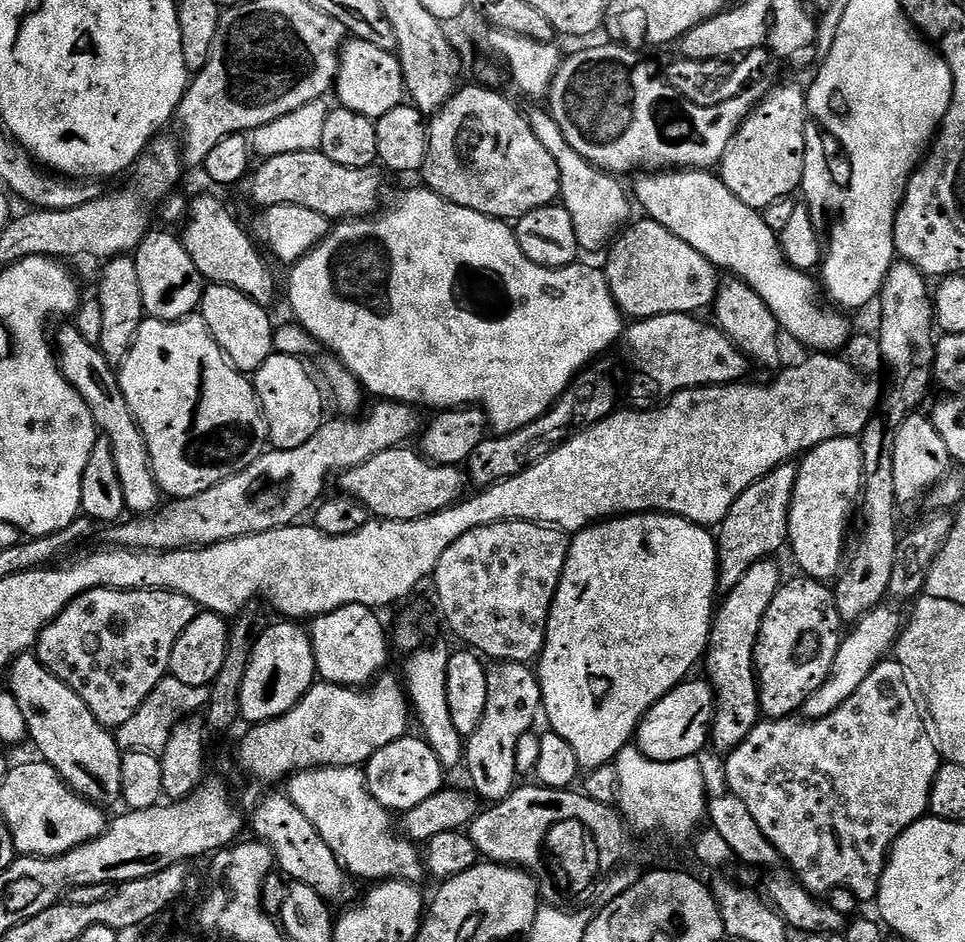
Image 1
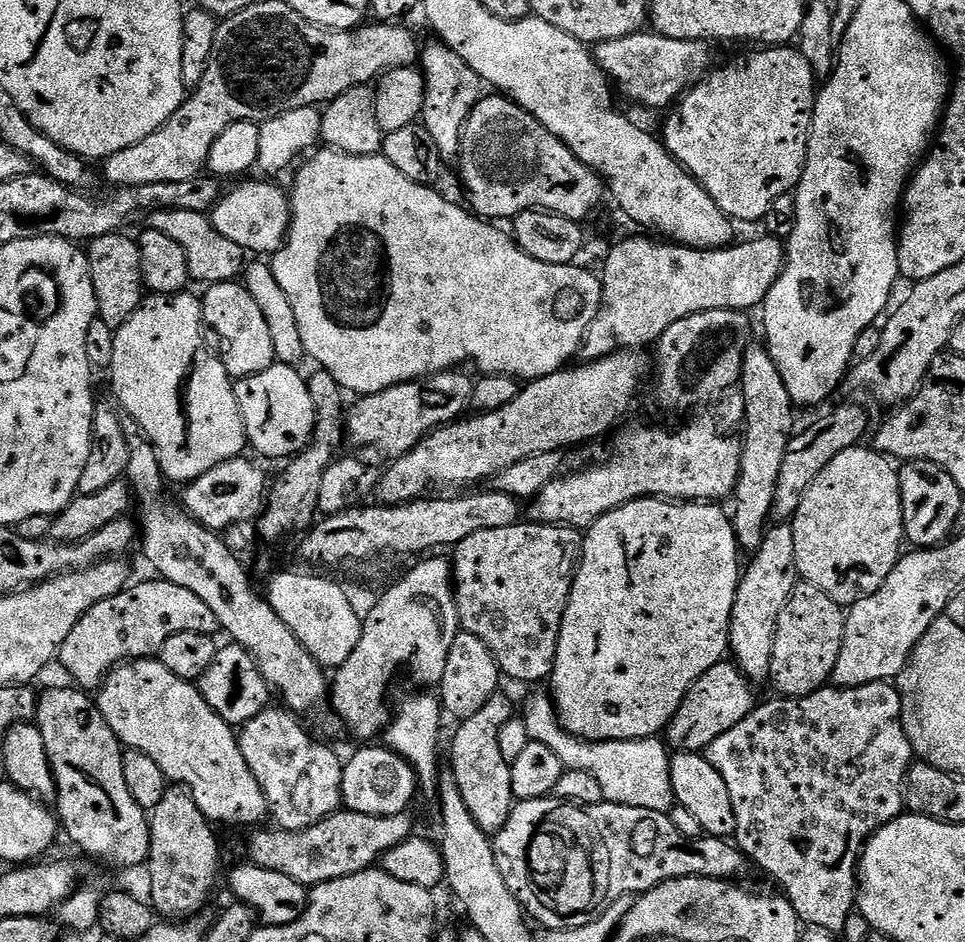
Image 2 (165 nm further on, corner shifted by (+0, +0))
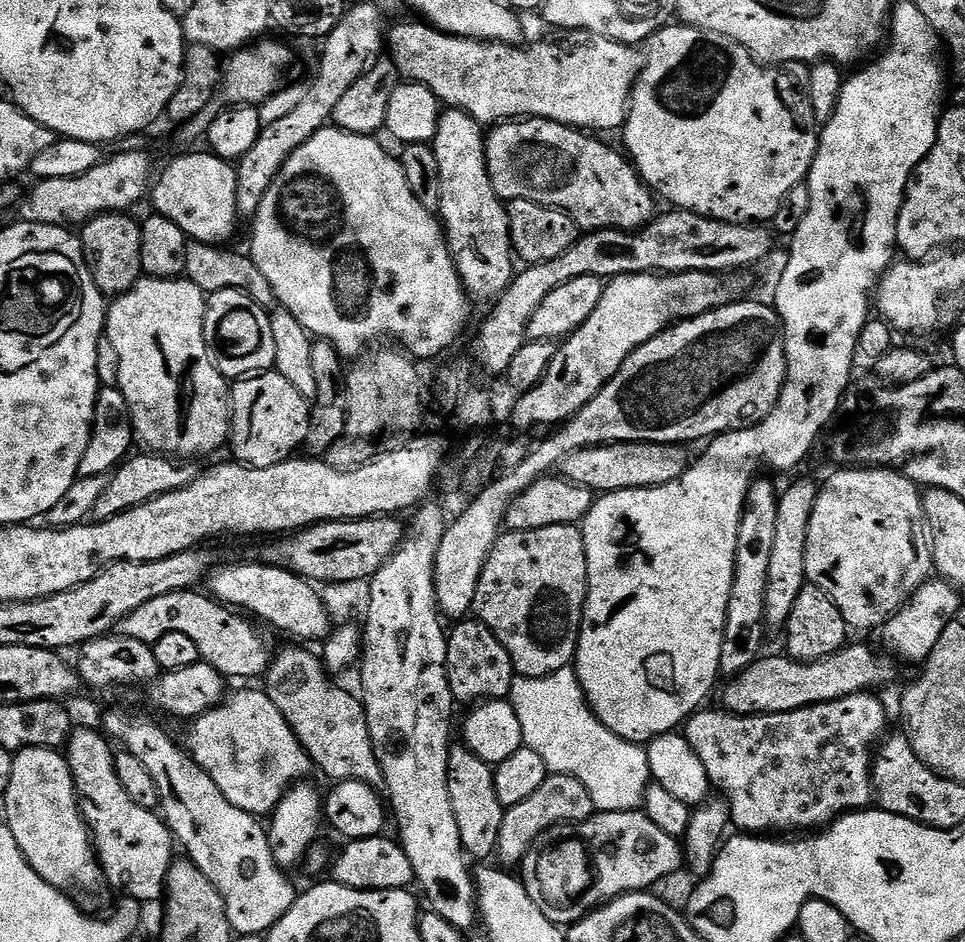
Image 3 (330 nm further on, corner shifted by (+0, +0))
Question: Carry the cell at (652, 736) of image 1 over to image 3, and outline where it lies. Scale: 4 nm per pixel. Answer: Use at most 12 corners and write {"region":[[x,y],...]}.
{"region":[[849,643],[804,664],[755,660],[724,688],[736,716],[880,690],[896,668]]}

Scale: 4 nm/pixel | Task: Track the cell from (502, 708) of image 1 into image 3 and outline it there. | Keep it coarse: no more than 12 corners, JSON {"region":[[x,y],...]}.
{"region":[[449,747],[450,806],[469,857],[495,853],[494,768]]}

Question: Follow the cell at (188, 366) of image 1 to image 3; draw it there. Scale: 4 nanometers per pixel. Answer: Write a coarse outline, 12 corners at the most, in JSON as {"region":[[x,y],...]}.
{"region":[[141,278],[106,308],[137,441],[169,458],[230,440],[206,294]]}

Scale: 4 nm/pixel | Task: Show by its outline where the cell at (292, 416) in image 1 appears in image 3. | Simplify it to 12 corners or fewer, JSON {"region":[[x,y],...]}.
{"region":[[278,371],[230,388],[230,449],[252,468],[303,445],[309,401]]}

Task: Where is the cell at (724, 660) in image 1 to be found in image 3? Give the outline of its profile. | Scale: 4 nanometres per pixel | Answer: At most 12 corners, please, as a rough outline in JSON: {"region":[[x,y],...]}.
{"region":[[820,484],[778,496],[764,623],[783,629],[806,586]]}

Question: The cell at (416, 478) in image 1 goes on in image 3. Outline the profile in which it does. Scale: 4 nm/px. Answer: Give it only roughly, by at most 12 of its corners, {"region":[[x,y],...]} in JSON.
{"region":[[600,444],[560,463],[594,494],[657,488],[688,469],[682,444]]}

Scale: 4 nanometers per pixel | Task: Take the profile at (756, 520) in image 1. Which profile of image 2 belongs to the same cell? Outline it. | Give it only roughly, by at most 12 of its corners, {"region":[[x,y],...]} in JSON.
{"region":[[840,404],[789,439],[771,519],[791,521],[802,494],[868,428]]}

